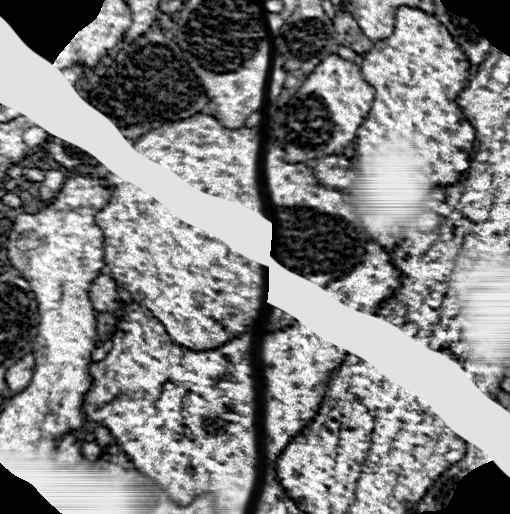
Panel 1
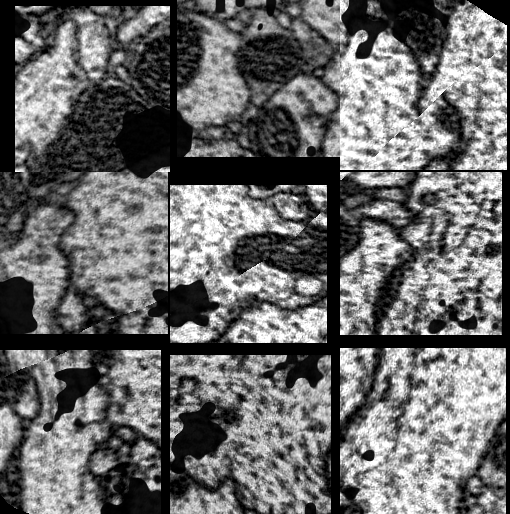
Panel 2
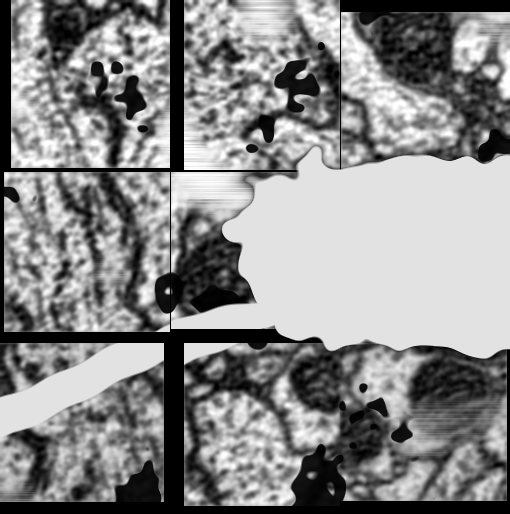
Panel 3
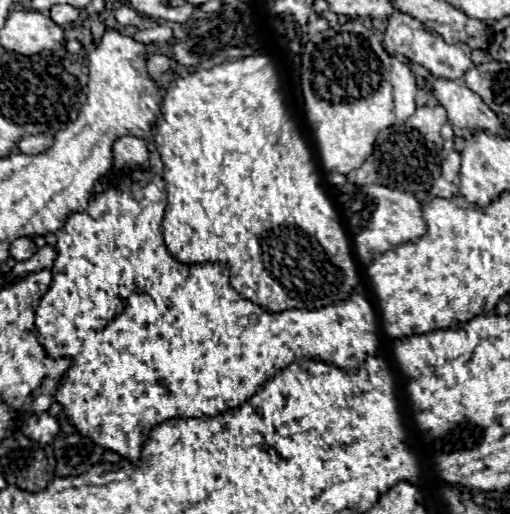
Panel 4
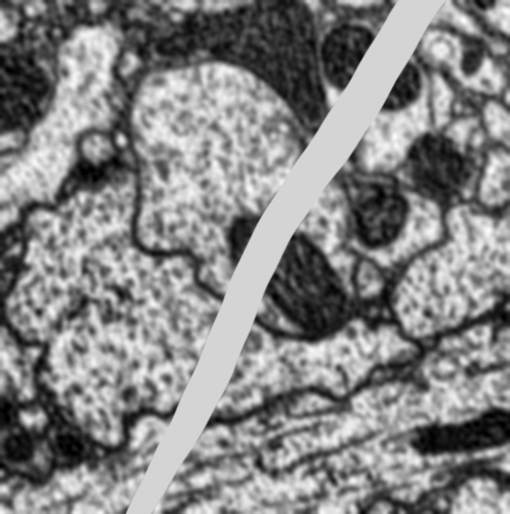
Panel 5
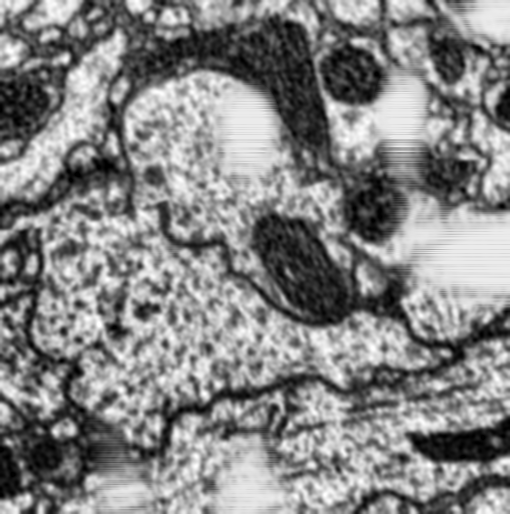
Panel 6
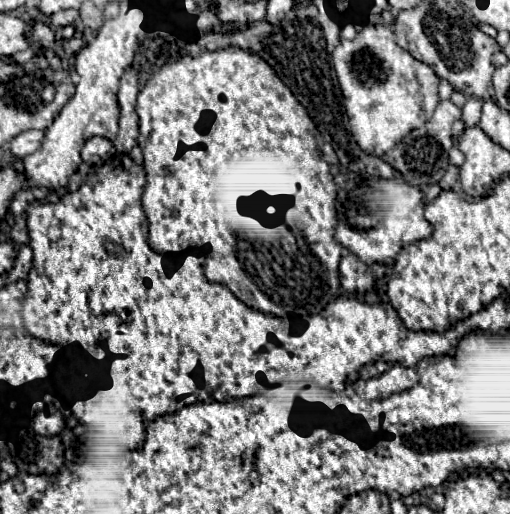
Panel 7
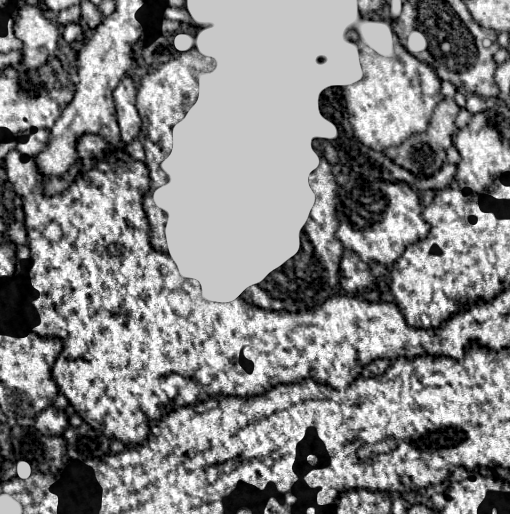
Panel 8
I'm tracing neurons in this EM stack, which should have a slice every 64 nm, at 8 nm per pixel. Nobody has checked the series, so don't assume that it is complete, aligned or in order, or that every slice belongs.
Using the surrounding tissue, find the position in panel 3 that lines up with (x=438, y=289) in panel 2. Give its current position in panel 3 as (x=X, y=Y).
(x=84, y=275)

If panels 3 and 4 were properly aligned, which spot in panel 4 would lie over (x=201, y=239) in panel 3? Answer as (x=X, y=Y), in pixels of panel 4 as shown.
(x=282, y=300)

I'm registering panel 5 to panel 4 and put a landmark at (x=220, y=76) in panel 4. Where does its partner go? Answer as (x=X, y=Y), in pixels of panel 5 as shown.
(x=194, y=77)

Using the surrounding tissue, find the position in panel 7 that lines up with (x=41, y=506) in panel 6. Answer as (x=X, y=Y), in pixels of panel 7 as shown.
(x=19, y=500)

